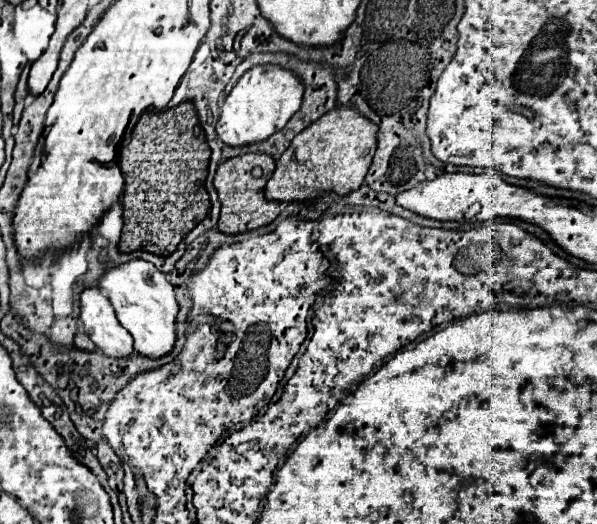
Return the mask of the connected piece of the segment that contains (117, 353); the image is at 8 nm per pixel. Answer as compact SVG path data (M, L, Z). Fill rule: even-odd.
M98 286L86 288L80 294L80 322L92 342L114 358L124 358L134 352L132 336L122 328L110 300Z

